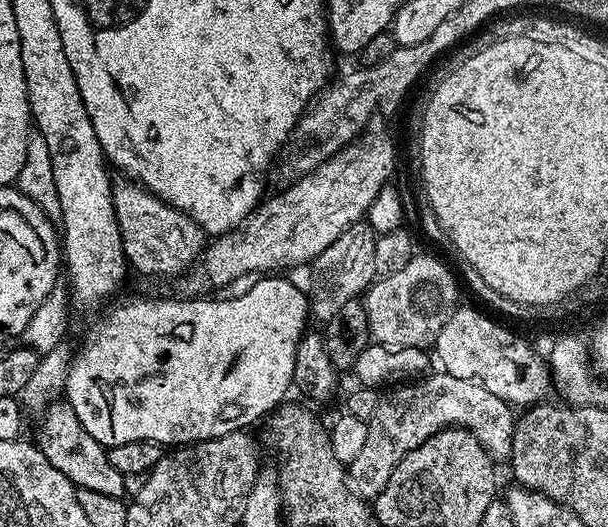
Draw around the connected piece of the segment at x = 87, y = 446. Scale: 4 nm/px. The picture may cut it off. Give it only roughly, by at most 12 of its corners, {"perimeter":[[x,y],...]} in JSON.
{"perimeter":[[68,400],[40,413],[35,443],[74,488],[126,495],[125,476]]}

